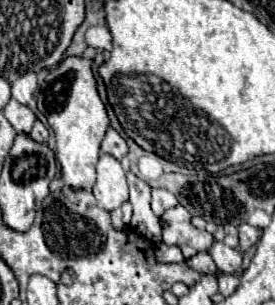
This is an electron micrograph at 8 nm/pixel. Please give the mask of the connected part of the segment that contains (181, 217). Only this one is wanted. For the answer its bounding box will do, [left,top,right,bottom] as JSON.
[161,205,213,251]

